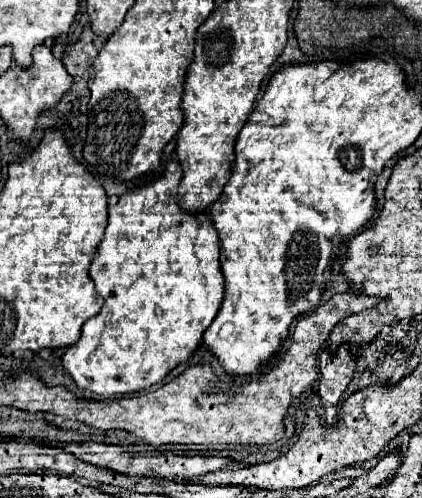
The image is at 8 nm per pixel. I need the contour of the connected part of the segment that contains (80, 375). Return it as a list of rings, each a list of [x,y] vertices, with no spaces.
[[[167,161],[161,177],[133,187],[115,207],[109,207],[109,221],[89,269],[95,289],[105,299],[105,305],[99,315],[83,325],[81,339],[67,347],[63,355],[63,367],[81,389],[105,397],[149,389],[193,355],[201,343],[203,331],[213,323],[219,311],[223,301],[223,273],[219,267],[217,231],[213,231],[213,223],[205,213],[181,213],[177,203],[179,181],[179,161]]]

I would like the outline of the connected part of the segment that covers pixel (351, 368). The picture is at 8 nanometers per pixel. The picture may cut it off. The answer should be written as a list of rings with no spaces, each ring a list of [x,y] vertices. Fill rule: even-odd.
[[[339,345],[337,355],[331,355],[329,349],[321,351],[319,355],[319,387],[317,387],[317,395],[323,403],[325,411],[325,419],[327,423],[335,423],[337,421],[337,407],[341,401],[343,391],[347,389],[353,373],[355,373],[355,361],[349,353],[347,345]]]

